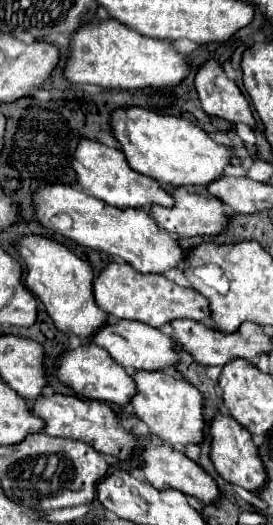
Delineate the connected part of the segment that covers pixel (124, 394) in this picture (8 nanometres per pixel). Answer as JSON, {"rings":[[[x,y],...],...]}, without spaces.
{"rings":[[[84,345],[84,347],[78,347],[74,351],[68,351],[68,353],[60,355],[56,375],[62,383],[66,383],[72,391],[80,393],[86,399],[106,401],[106,403],[122,407],[122,405],[128,405],[132,401],[132,397],[136,395],[134,379],[124,371],[124,367],[120,367],[108,355],[108,351],[104,351],[98,345]]]}

